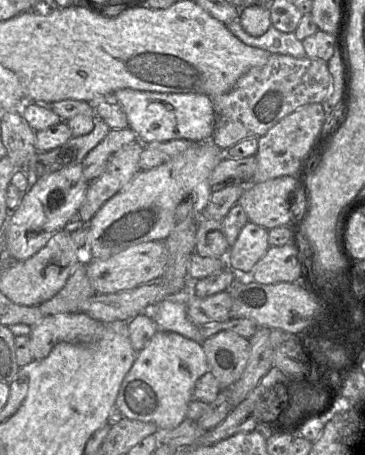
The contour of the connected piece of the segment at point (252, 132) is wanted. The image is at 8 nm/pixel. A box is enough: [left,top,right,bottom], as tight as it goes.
[210,54,332,150]

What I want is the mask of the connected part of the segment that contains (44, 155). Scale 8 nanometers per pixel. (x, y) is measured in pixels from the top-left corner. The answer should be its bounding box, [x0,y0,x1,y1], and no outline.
[34,115,109,178]

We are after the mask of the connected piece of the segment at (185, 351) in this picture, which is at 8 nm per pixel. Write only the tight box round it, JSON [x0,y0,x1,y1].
[116,330,210,429]

